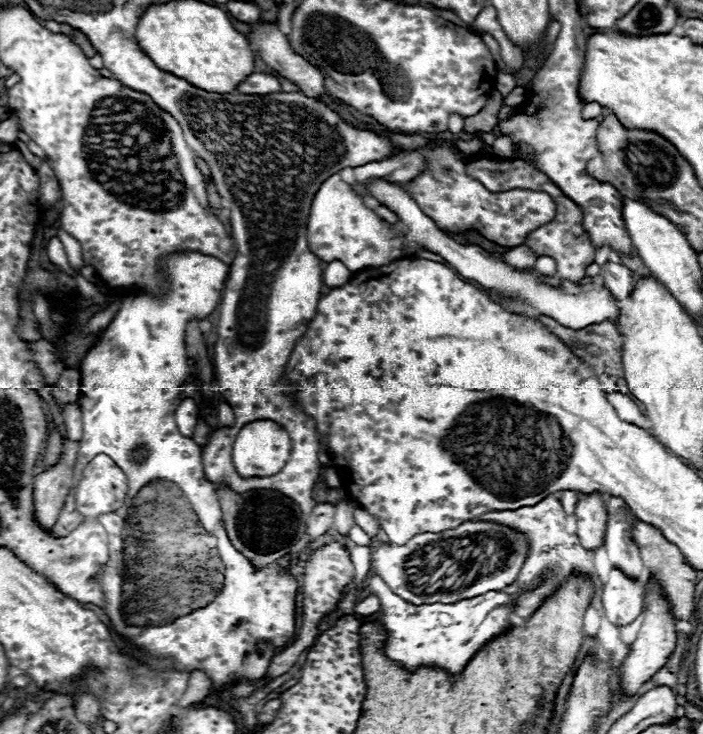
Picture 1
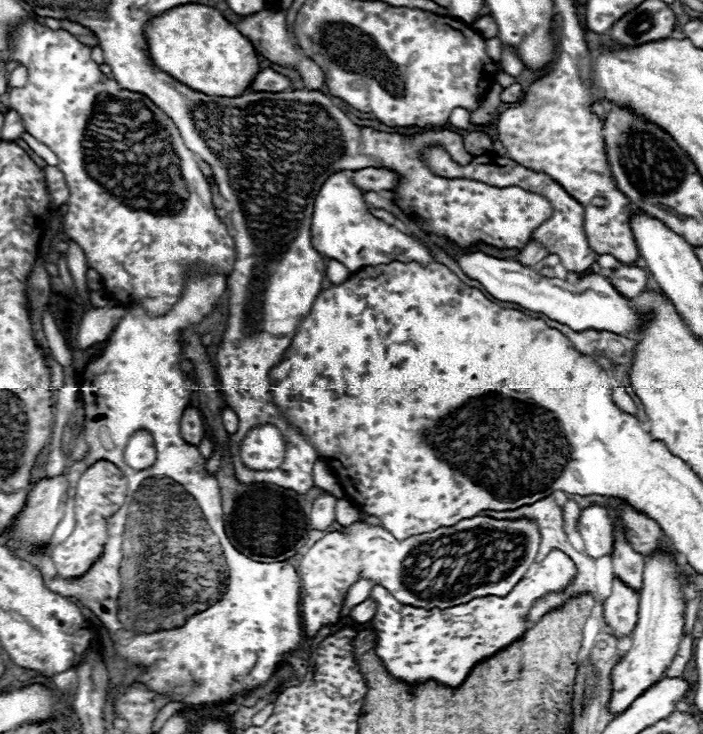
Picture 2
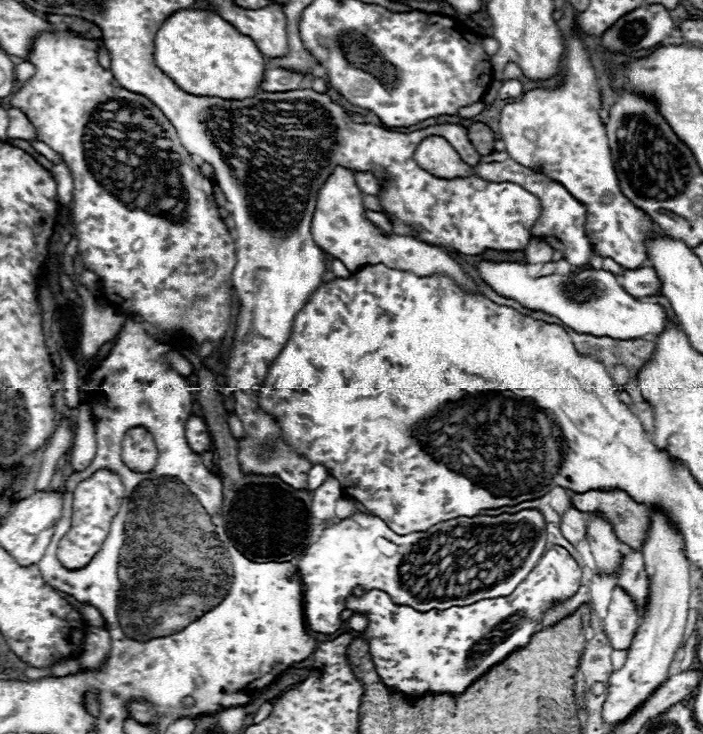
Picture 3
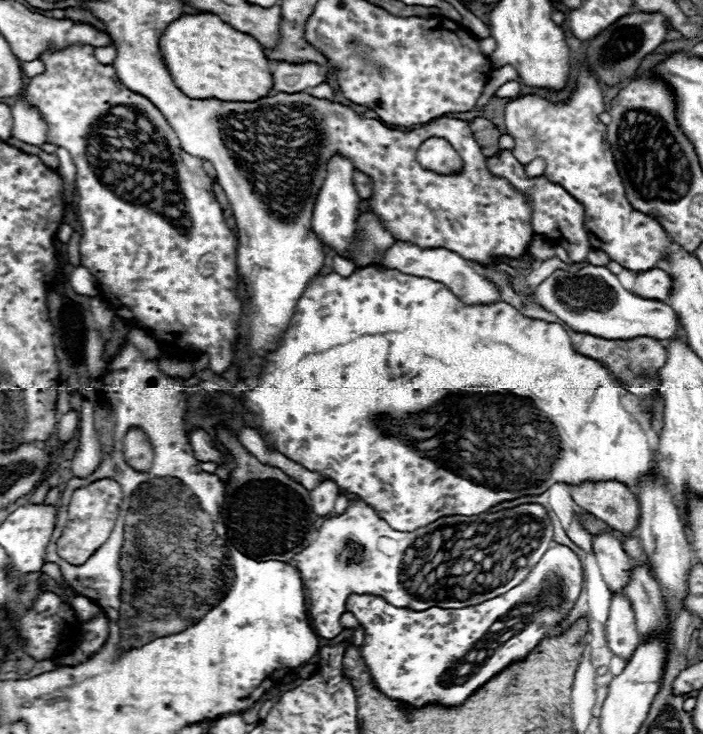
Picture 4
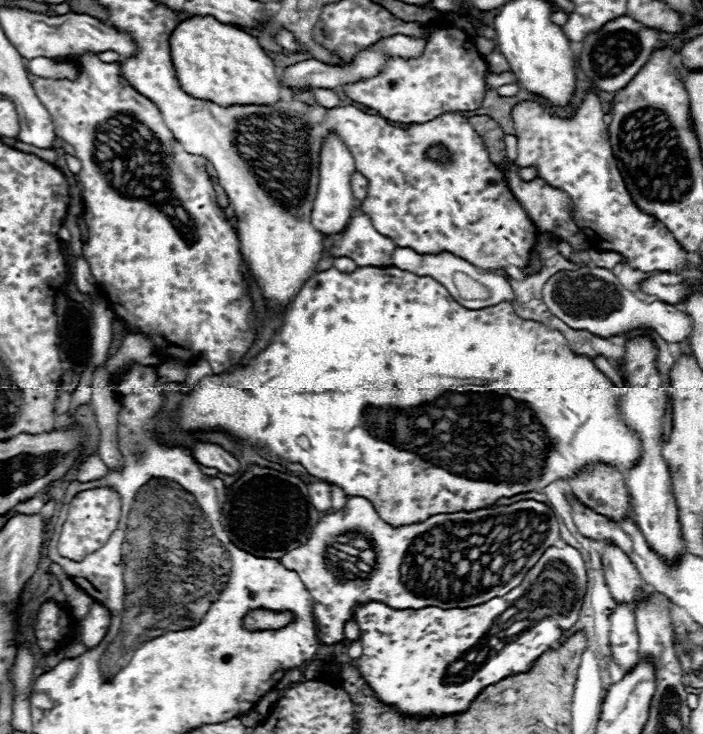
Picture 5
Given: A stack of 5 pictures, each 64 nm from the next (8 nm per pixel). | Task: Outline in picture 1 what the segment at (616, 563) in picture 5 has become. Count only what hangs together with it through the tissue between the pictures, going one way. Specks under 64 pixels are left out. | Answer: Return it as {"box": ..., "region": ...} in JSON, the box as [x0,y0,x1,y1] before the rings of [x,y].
{"box":[576,492,606,548],"region":[[[600,492],[582,494],[582,498],[576,502],[576,526],[578,526],[578,538],[584,548],[598,548],[604,540],[606,530],[606,506],[602,502]]]}

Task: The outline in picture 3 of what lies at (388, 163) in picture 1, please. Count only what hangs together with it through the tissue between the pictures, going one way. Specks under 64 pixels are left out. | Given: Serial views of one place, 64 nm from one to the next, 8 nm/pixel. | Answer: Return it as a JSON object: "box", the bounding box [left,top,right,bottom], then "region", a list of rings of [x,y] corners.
{"box":[354,172,382,194],"region":[[[354,172],[354,180],[364,194],[378,194],[382,184],[372,172]]]}

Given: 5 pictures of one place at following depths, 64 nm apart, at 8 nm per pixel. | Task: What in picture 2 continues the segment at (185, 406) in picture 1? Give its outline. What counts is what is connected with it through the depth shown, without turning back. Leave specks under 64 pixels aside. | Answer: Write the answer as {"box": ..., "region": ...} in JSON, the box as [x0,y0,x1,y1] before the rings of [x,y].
{"box":[180,406,204,444],"region":[[[186,406],[180,418],[180,434],[186,442],[190,444],[198,444],[202,438],[202,430],[204,430],[204,420],[202,414],[196,406]]]}

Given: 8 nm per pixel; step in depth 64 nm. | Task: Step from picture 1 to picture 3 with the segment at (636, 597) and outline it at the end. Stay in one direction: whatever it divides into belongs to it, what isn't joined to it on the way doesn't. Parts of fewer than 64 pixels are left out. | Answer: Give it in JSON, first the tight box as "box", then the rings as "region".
{"box":[604,586,640,650],"region":[[[616,586],[612,600],[608,604],[608,614],[604,618],[604,630],[610,638],[612,648],[616,650],[628,648],[638,630],[638,622],[640,616],[638,616],[636,602],[628,592]]]}

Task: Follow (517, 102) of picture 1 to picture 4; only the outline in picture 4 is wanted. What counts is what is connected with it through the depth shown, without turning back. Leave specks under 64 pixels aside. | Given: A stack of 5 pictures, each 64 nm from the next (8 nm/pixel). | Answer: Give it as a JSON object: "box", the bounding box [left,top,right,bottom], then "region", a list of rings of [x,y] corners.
{"box":[496,80,520,98],"region":[[[518,80],[506,82],[506,84],[502,84],[502,90],[496,90],[498,98],[516,98],[518,94],[520,94],[520,82]]]}

